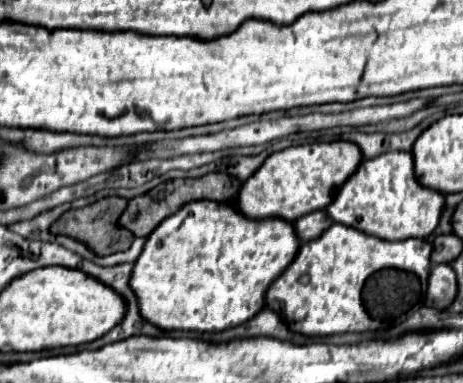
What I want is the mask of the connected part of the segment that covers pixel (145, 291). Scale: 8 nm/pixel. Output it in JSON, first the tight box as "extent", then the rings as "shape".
{"extent":[129,200,299,332],"shape":[[[199,200],[185,204],[179,212],[175,212],[175,216],[169,216],[155,228],[155,232],[151,232],[133,266],[129,286],[137,296],[141,318],[161,330],[223,332],[245,324],[263,308],[263,292],[287,268],[287,264],[291,264],[297,248],[299,238],[293,224],[287,220],[251,220],[229,204]]]}

